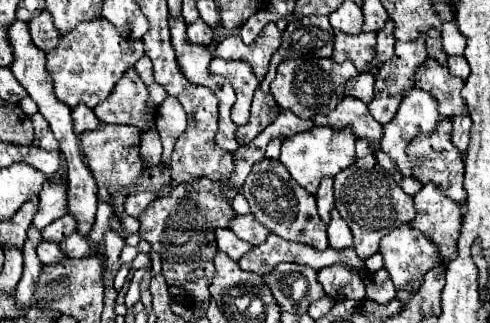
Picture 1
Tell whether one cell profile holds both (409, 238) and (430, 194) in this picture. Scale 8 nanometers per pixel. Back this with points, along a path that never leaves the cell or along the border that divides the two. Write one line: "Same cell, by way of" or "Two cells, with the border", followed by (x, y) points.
Two cells, with the border (409, 224), (434, 243), (444, 264)

